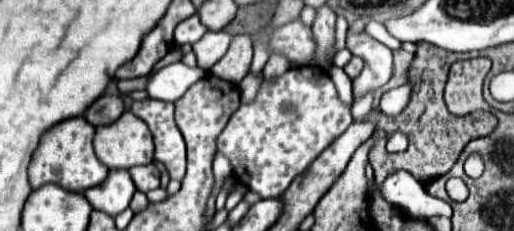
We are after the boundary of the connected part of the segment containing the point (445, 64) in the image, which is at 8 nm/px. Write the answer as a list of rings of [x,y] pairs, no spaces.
[[[417,43],[415,57],[411,61],[411,67],[407,71],[407,79],[413,87],[413,97],[409,99],[409,107],[401,111],[401,115],[395,115],[389,119],[379,109],[373,109],[369,113],[369,121],[375,125],[375,131],[383,129],[385,133],[403,131],[409,137],[409,147],[403,153],[389,153],[385,149],[385,137],[379,137],[377,143],[369,151],[369,161],[375,171],[375,181],[381,183],[389,173],[395,173],[399,169],[405,169],[413,173],[413,177],[421,183],[427,183],[429,179],[435,179],[439,175],[445,175],[457,161],[463,147],[477,137],[487,137],[497,127],[497,117],[493,113],[475,111],[463,117],[451,115],[443,101],[443,87],[447,81],[449,65],[457,59],[467,59],[469,53],[451,53],[443,51],[441,47],[433,47],[431,43]]]

